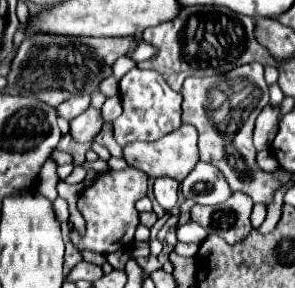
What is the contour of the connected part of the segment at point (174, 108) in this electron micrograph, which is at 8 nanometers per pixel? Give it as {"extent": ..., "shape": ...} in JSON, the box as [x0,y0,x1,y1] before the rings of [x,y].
{"extent":[114,68,182,146],"shape":[[[132,68],[128,74],[124,74],[120,78],[120,100],[122,114],[114,120],[114,138],[120,146],[130,142],[154,142],[182,126],[182,94],[174,92],[156,70]]]}

